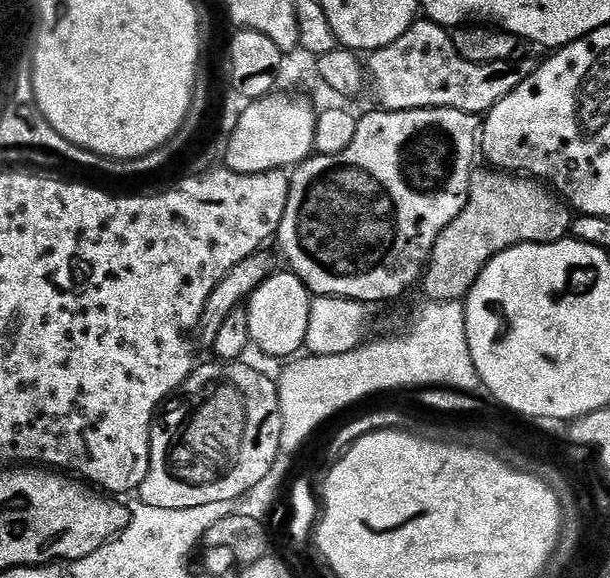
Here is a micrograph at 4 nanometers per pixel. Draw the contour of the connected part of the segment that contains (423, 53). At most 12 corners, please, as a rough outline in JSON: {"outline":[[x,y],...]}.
{"outline":[[418,20],[367,58],[390,110],[484,116],[525,79],[521,60],[463,60]]}

